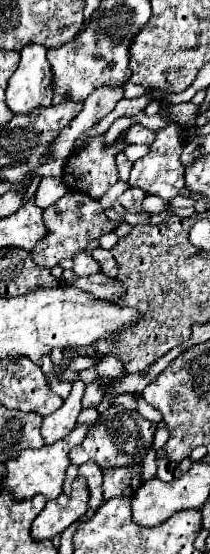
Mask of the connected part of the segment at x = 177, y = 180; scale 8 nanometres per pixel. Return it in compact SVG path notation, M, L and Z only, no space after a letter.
M161 104L159 116L167 122L167 126L155 130L155 140L149 144L149 154L133 162L131 176L129 176L129 184L131 186L137 186L137 188L141 188L141 190L145 190L149 194L161 196L163 200L169 200L169 198L177 196L179 190L185 186L185 180L183 180L185 168L183 168L181 160L179 160L179 156L183 152L183 146L185 146L185 140L181 140L179 124L173 118L169 118L165 114L165 110L167 110L167 104Z

